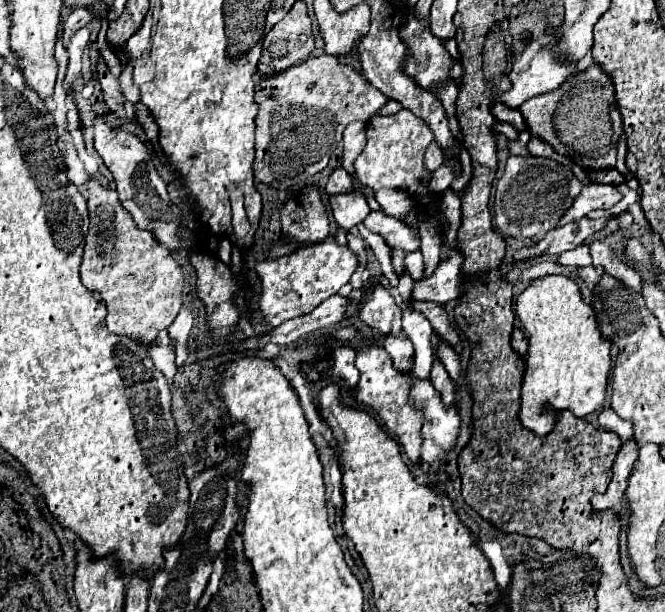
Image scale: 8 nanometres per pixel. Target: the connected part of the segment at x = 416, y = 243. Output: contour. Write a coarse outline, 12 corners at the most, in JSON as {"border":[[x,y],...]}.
{"border":[[370,211],[366,229],[392,249],[414,251],[420,237],[394,217]]}

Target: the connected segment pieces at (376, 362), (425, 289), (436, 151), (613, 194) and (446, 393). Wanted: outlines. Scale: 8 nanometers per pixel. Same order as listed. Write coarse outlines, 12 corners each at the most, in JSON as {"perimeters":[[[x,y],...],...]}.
{"perimeters":[[[382,347],[358,351],[356,401],[372,407],[412,461],[420,411]],[[450,249],[432,277],[414,281],[414,301],[460,297],[462,257]],[[438,143],[428,145],[424,155],[426,169],[434,171],[444,163]],[[584,185],[560,225],[594,209],[616,205],[622,195],[614,185]],[[432,359],[430,381],[444,405],[454,403],[454,381],[444,363]]]}

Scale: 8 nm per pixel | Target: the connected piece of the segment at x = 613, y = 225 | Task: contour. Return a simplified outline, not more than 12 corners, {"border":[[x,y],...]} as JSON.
{"border":[[610,217],[605,228],[584,241],[589,245],[595,240],[604,242],[608,235],[619,229],[617,217]]}

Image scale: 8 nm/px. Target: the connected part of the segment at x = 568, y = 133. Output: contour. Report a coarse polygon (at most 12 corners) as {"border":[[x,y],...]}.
{"border":[[595,63],[520,107],[558,153],[604,155],[616,109]]}

